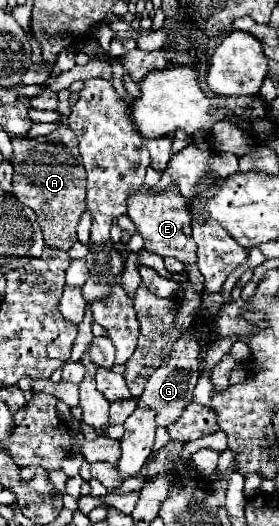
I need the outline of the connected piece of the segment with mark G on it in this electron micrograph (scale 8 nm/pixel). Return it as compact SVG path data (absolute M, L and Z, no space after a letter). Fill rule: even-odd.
M180 335L174 343L174 349L170 351L170 355L166 355L166 359L162 361L162 365L152 373L152 377L146 383L146 389L142 393L142 397L138 399L138 407L140 409L154 409L156 415L156 424L158 427L166 428L174 423L174 419L178 419L178 415L182 415L182 411L192 403L192 391L198 383L198 339L196 335Z

